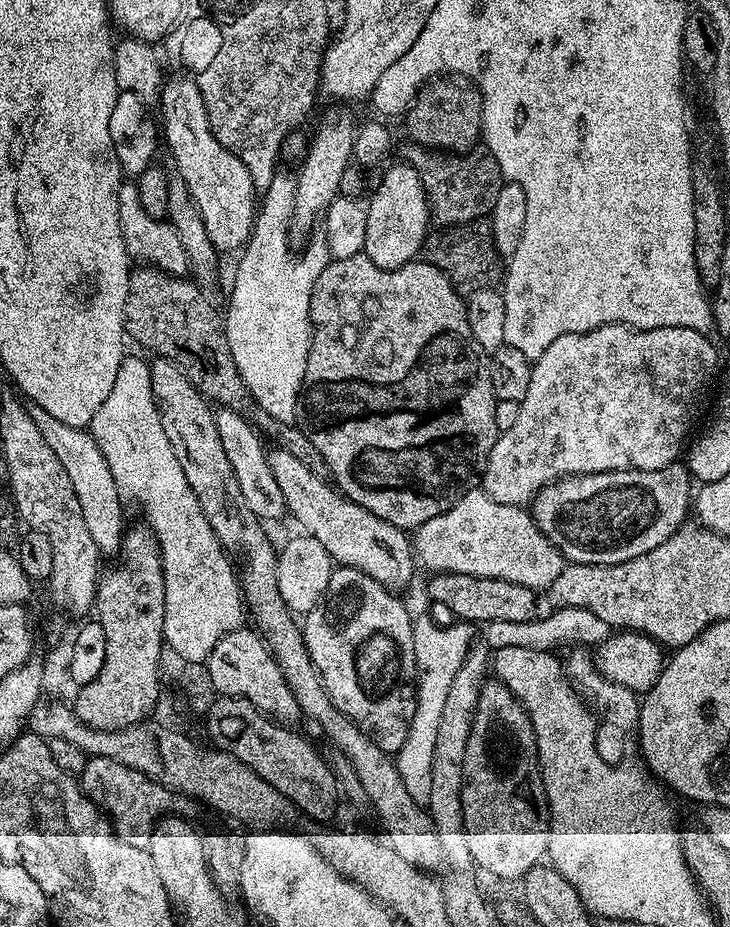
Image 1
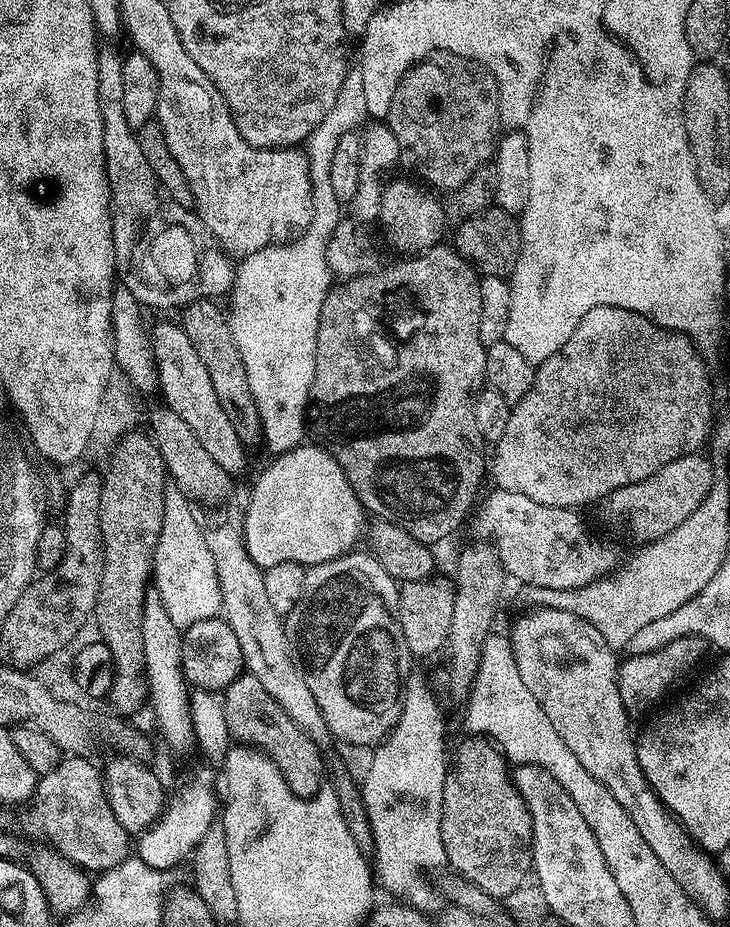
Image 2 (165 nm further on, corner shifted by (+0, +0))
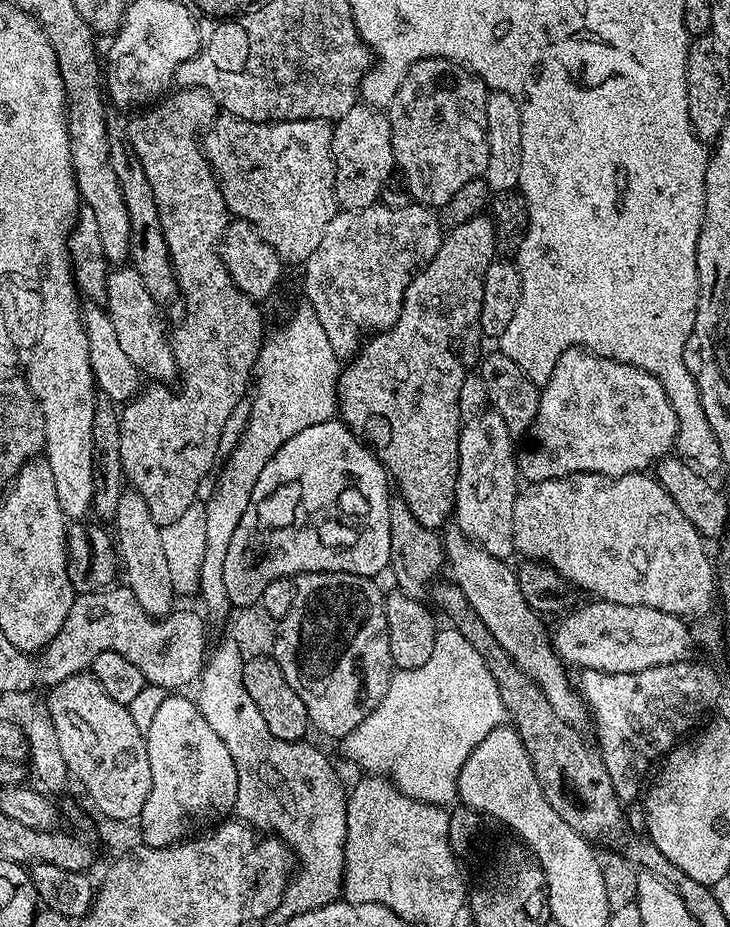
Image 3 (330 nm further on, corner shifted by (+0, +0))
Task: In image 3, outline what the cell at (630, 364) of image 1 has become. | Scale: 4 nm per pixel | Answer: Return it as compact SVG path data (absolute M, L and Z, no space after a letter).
M573 344L563 349L558 358L554 358L554 366L539 381L540 397L536 403L534 414L512 437L510 446L511 459L514 465L514 474L521 485L529 484L562 484L575 481L577 478L589 478L601 482L619 482L629 480L635 476L652 476L660 462L665 462L677 455L677 438L679 433L679 418L674 410L674 404L670 401L668 393L663 385L662 378L654 370L646 370L637 363L616 360L616 358L603 356L585 344Z

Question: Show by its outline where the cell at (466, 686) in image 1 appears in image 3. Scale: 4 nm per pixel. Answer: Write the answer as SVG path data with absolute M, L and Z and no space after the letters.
M491 410L465 424L459 450L458 514L455 525L471 542L488 555L507 559L513 555L513 508L520 483L514 474L510 446L513 433Z

